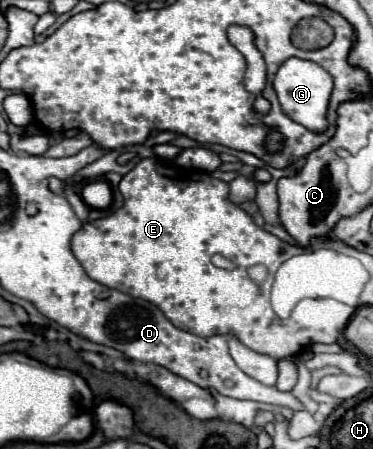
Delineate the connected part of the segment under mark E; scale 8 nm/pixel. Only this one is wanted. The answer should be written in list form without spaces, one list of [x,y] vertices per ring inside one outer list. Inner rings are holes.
[[[144,158],[120,182],[124,206],[112,212],[108,218],[84,224],[72,238],[72,252],[92,280],[108,288],[126,292],[134,298],[152,302],[164,312],[164,316],[170,322],[174,322],[174,326],[190,334],[196,336],[234,334],[240,342],[246,342],[246,346],[250,346],[252,350],[262,350],[262,354],[270,354],[272,358],[296,356],[314,342],[324,342],[324,344],[336,342],[356,308],[350,308],[336,300],[306,300],[296,306],[296,310],[288,320],[280,322],[280,318],[270,308],[272,278],[274,272],[280,268],[280,264],[284,266],[288,258],[302,254],[302,248],[290,246],[280,238],[276,238],[274,234],[256,226],[250,214],[246,214],[230,198],[188,198],[188,192],[220,192],[220,190],[228,190],[228,184],[208,176],[206,172],[176,168],[172,164],[160,162],[158,158]],[[214,254],[226,256],[228,260],[236,262],[238,268],[218,270],[210,262]],[[254,264],[262,264],[268,268],[268,278],[264,280],[264,284],[256,284],[248,276],[246,270]]]

